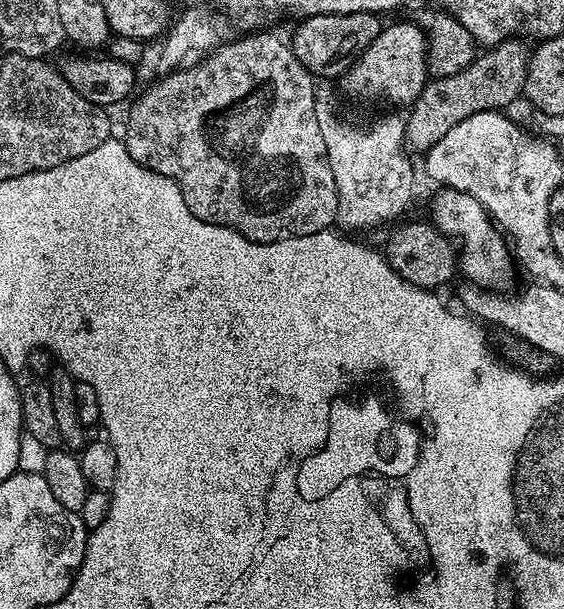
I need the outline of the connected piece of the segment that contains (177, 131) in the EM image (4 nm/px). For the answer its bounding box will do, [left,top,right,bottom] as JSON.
[125,31,339,245]

